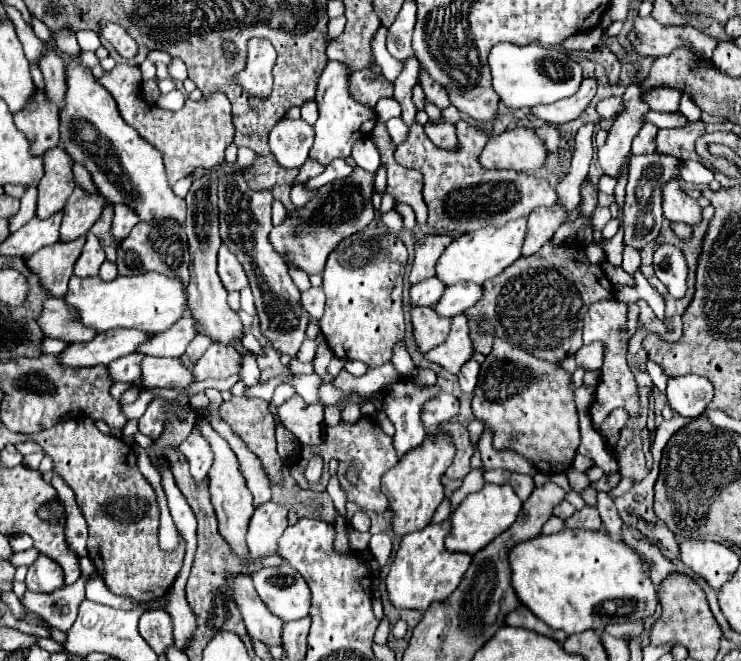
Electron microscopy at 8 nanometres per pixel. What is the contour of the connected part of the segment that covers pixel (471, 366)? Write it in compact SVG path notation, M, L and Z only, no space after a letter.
M473 358L467 360L467 362L461 366L461 370L459 370L459 374L457 374L457 382L459 382L461 392L473 392L475 384L477 384L477 374L479 374L479 364L477 364Z

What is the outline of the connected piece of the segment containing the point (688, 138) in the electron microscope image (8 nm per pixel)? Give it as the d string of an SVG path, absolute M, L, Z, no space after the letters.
M695 122L683 128L665 128L657 134L657 152L671 154L679 160L701 160L695 154L695 140L705 132L713 132L711 124Z

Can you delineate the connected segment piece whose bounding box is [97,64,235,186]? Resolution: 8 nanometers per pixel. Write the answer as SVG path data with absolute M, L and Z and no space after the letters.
M117 64L111 72L97 78L97 82L115 92L115 102L119 104L125 122L161 152L171 186L189 176L195 168L213 168L225 160L225 148L233 142L235 128L231 106L223 92L215 92L209 100L185 100L185 106L179 112L171 112L143 100L139 66Z

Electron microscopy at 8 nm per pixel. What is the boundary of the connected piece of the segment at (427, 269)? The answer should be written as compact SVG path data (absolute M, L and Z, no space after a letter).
M425 236L415 244L415 260L409 274L411 284L419 284L435 276L435 264L451 240L451 236Z

